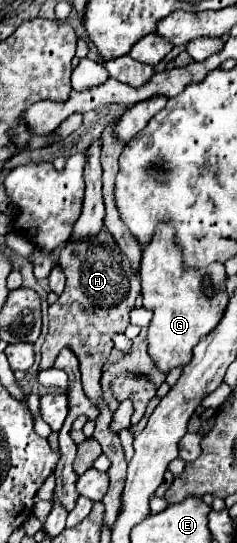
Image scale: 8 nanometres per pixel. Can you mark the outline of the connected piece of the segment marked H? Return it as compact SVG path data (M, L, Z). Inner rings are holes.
M102 228L102 234L98 234L98 238L94 238L94 242L76 244L70 240L66 244L66 248L62 248L58 262L60 262L60 268L68 280L66 280L66 288L64 288L62 296L48 308L48 334L42 344L40 370L54 368L54 360L58 358L62 348L70 348L76 354L76 358L80 360L84 392L90 398L90 402L100 410L100 414L96 418L94 438L100 442L104 454L112 462L112 466L108 470L110 488L102 498L102 504L106 506L104 524L112 526L114 518L118 516L120 494L122 494L122 486L126 480L126 456L124 456L124 448L120 444L118 434L110 428L112 412L110 412L106 400L102 398L100 378L102 378L102 368L108 362L110 352L114 348L112 336L122 334L126 330L126 326L130 324L128 314L134 308L134 300L140 294L140 278L138 278L138 274L134 274L130 270L130 262L126 262L126 258L122 256L118 246L114 244L112 234L106 228ZM86 310L96 312L96 314L86 316Z

